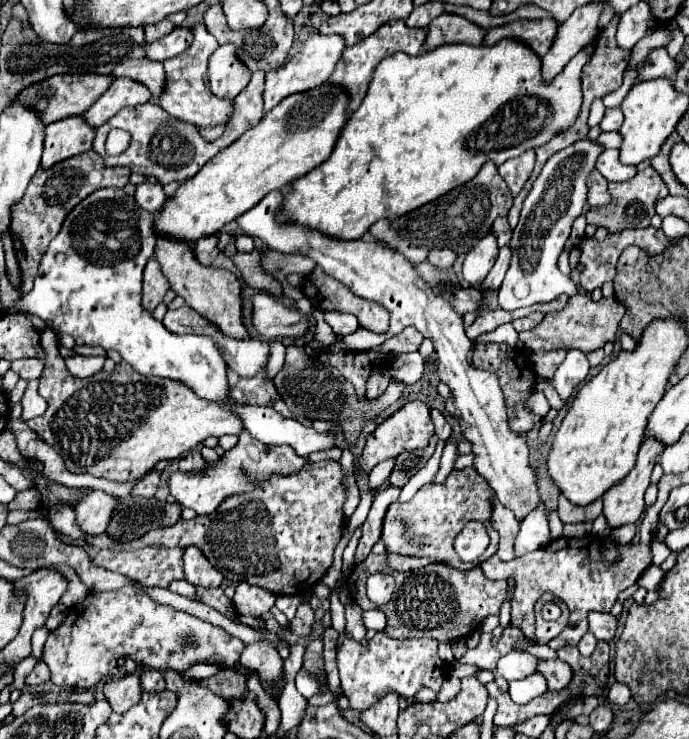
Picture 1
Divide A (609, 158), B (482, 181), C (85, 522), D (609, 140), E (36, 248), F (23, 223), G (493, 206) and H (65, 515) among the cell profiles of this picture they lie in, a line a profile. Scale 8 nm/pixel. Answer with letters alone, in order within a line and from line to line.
A
B G
C
D
E F
H

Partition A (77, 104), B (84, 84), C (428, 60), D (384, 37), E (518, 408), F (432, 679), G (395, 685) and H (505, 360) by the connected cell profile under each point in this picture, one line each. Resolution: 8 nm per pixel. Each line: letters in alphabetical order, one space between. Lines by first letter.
A B
C
D
E H
F G

